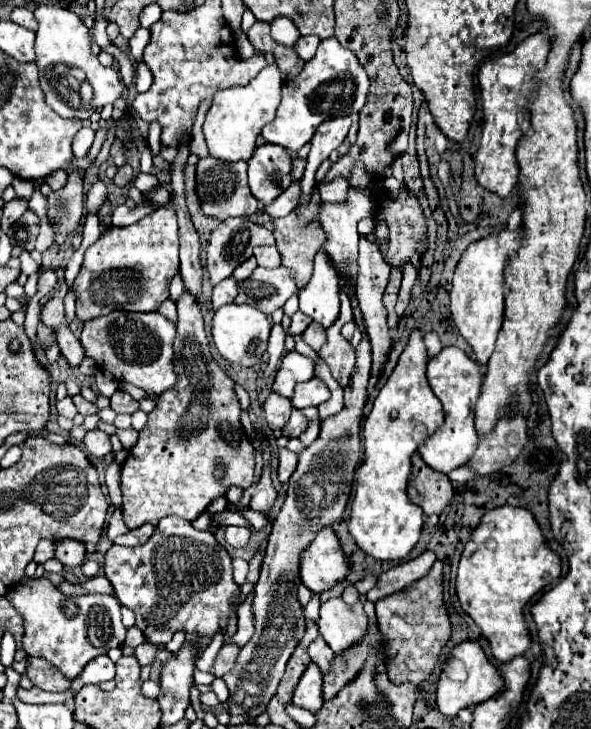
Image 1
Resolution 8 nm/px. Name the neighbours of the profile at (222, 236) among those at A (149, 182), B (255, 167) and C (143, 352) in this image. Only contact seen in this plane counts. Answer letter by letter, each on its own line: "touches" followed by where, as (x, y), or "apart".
A: apart
B: apart
C: apart

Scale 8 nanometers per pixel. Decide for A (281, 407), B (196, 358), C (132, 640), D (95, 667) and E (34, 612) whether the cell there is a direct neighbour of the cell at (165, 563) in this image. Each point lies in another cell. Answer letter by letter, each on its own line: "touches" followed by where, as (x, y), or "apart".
A: apart
B: touches (174, 515)
C: touches (142, 632)
D: apart
E: touches (118, 600)

